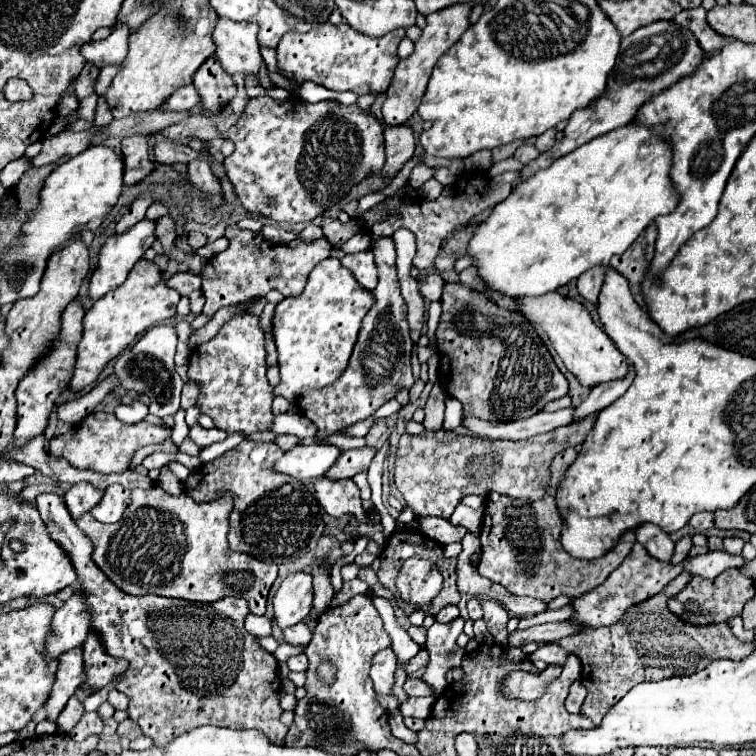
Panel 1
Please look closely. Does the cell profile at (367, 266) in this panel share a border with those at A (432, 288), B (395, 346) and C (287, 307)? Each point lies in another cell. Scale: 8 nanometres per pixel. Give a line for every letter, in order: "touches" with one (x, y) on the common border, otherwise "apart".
A: apart
B: touches (376, 270)
C: touches (354, 277)

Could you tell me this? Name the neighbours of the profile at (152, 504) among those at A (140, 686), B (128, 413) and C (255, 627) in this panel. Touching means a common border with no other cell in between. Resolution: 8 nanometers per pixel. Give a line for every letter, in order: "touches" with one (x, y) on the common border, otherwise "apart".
A: touches (149, 593)
B: apart
C: touches (256, 614)

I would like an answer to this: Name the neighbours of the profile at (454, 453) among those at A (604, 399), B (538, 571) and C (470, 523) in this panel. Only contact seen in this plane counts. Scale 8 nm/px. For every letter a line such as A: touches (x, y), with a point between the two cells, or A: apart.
A: touches (585, 417)
B: touches (545, 489)
C: touches (454, 510)

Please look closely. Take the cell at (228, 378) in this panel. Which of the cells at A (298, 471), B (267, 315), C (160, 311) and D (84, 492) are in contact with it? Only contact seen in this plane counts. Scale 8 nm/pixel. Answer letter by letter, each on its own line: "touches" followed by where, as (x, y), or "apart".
A: apart
B: touches (259, 323)
C: apart
D: apart

